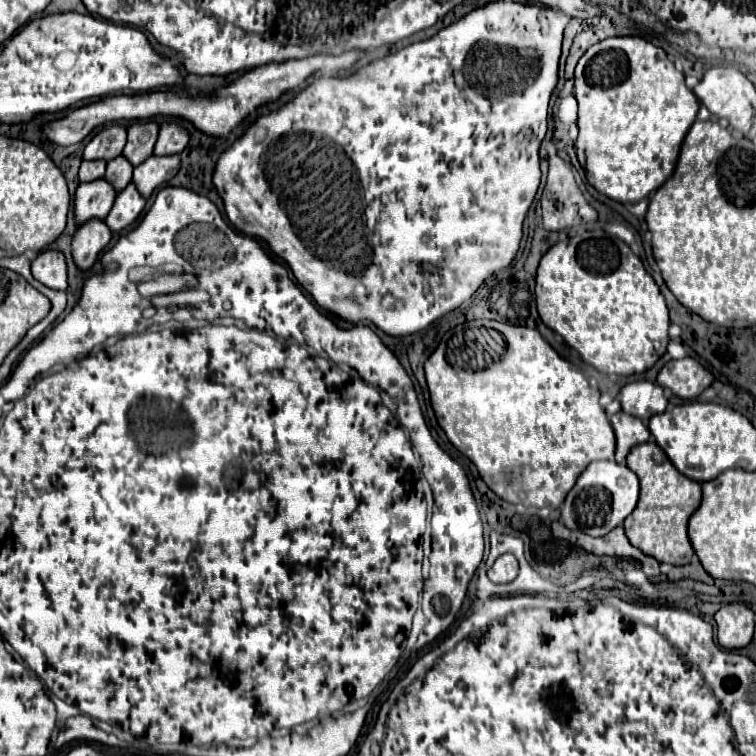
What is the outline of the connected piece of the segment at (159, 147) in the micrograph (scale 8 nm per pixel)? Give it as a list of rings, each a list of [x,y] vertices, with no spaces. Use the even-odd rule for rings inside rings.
[[[163,122],[159,130],[159,140],[155,144],[155,154],[179,154],[189,144],[189,132],[177,122]]]

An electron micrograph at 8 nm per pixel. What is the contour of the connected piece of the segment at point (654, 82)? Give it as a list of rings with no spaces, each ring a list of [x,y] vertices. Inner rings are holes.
[[[615,36],[593,44],[575,68],[575,98],[579,102],[577,158],[599,194],[629,204],[651,196],[667,182],[675,170],[683,138],[697,116],[699,100],[661,48],[637,36]]]

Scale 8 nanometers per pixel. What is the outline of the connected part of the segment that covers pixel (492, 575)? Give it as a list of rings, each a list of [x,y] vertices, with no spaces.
[[[503,554],[495,560],[495,564],[487,570],[487,576],[491,582],[495,584],[507,584],[511,582],[515,576],[517,576],[517,570],[519,570],[519,562],[515,556],[509,556],[509,554]]]

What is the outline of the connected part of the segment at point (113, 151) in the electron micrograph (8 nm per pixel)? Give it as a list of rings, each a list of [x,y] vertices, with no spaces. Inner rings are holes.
[[[111,124],[93,136],[93,140],[85,146],[83,158],[87,158],[87,160],[95,160],[95,158],[111,160],[113,156],[119,156],[123,152],[123,146],[127,142],[125,138],[127,138],[125,126]]]

